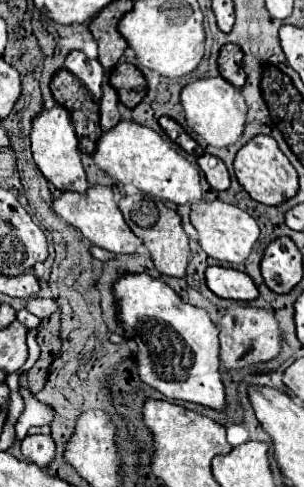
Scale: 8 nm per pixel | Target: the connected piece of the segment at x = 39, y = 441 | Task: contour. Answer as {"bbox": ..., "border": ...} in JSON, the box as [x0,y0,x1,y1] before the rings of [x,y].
{"bbox":[21,435,55,469],"border":[[[27,435],[21,441],[21,453],[41,469],[49,469],[55,459],[55,443],[51,435]]]}

